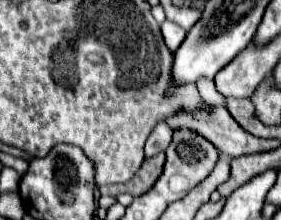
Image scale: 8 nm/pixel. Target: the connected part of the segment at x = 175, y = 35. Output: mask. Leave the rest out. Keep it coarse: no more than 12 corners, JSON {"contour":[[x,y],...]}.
{"contour":[[168,19],[162,23],[162,35],[174,53],[184,41],[186,31]]}

